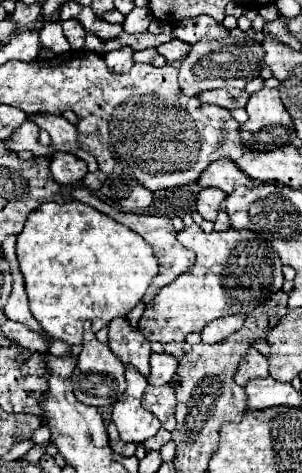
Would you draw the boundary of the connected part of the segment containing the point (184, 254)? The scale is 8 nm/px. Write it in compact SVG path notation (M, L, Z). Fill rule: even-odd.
M75 188L75 190L71 192L71 196L73 196L75 200L79 200L79 202L83 202L83 204L89 204L91 208L97 208L99 212L103 212L103 214L107 214L109 218L117 220L119 224L123 224L123 226L131 228L133 232L137 232L139 236L143 236L143 238L145 238L145 242L153 248L153 252L155 252L155 256L157 256L157 262L159 262L159 266L161 266L161 278L157 278L157 282L151 286L151 292L143 298L143 302L153 300L153 296L157 294L157 290L159 290L161 286L171 284L179 274L187 272L187 268L191 268L191 266L193 266L193 262L195 262L195 254L193 254L191 250L187 250L183 244L179 244L179 240L175 238L175 236L177 236L177 232L173 230L173 226L171 226L171 220L169 220L169 218L165 218L165 216L161 216L161 218L159 218L159 216L141 216L141 214L131 214L131 212L119 212L119 210L111 208L109 204L101 202L93 192L89 192L89 190L85 190L85 188Z

